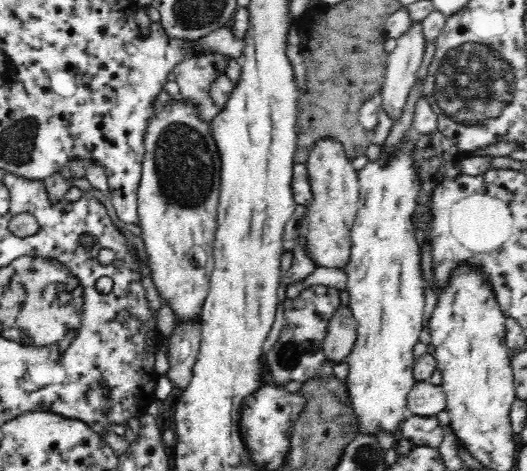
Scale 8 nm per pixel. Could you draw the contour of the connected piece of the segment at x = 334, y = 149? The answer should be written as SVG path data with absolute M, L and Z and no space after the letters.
M323 138L315 144L306 161L313 197L307 206L304 222L307 225L304 247L307 256L325 269L345 269L352 246L351 228L359 199L358 171L346 156L340 141Z

